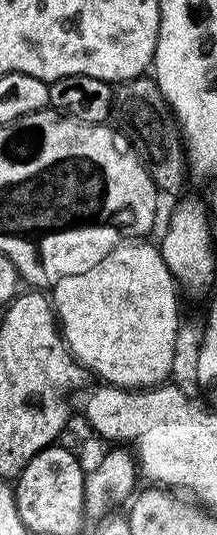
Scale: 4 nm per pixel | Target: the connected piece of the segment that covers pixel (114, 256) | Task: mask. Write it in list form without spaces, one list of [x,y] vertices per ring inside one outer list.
[[[137,238],[120,241],[101,262],[90,268],[90,270],[79,275],[65,276],[63,279],[54,283],[51,290],[51,301],[54,306],[54,313],[58,318],[61,327],[62,337],[66,342],[66,347],[72,352],[74,358],[87,369],[90,373],[95,372],[104,383],[118,386],[121,389],[150,389],[157,385],[166,383],[170,378],[169,374],[175,366],[177,356],[177,338],[179,336],[179,304],[177,293],[179,293],[173,274],[167,268],[166,261],[163,260],[160,249]]]

